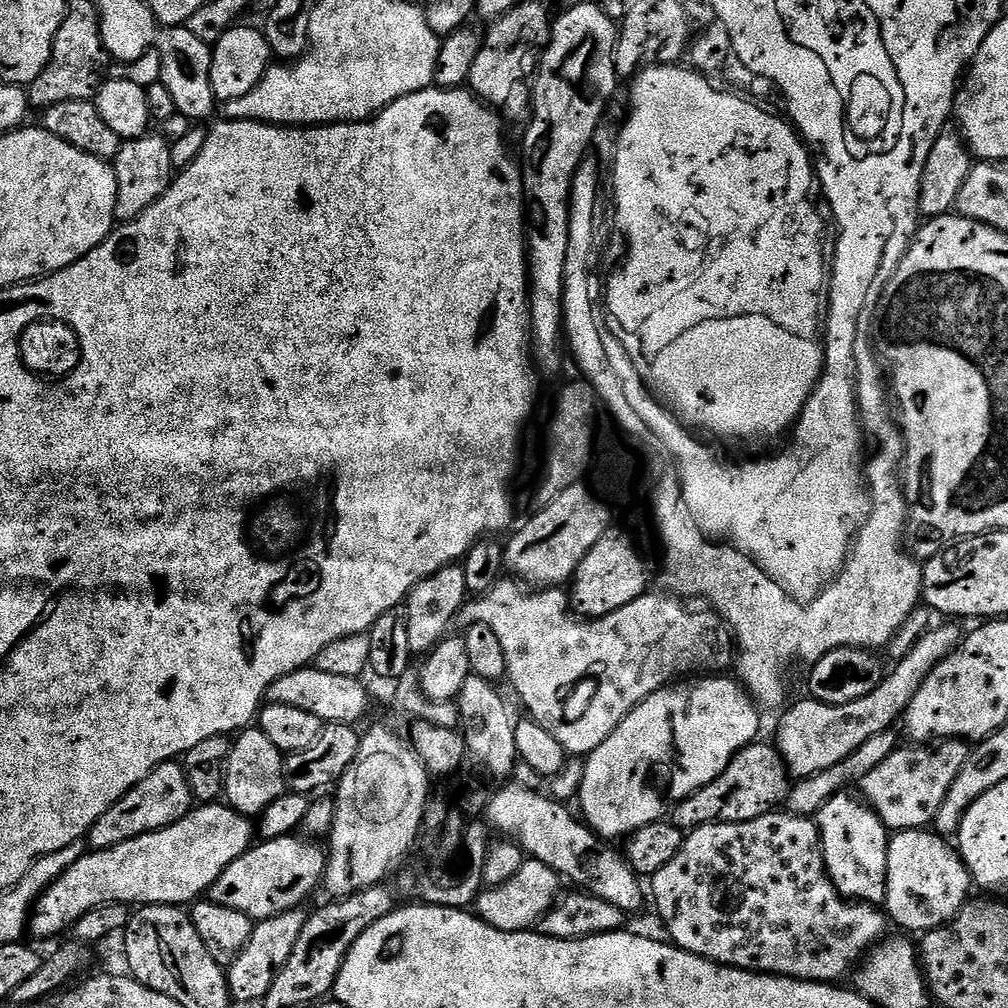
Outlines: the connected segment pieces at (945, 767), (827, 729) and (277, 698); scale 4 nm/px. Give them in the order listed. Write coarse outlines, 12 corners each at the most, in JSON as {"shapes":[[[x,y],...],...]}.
{"shapes":[[[901,746],[862,782],[890,830],[935,821],[970,748]],[[929,628],[883,682],[842,706],[783,709],[774,746],[793,777],[850,758],[903,717],[962,639]],[[299,668],[269,686],[267,703],[325,724],[368,712],[363,679]]]}

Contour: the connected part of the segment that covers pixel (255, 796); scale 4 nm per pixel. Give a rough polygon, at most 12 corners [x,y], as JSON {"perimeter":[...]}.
{"perimeter":[[259,726],[232,740],[223,799],[259,817],[286,792],[285,753]]}

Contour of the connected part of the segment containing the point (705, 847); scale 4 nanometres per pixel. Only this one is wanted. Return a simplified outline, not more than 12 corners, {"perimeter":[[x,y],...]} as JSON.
{"perimeter":[[815,819],[703,824],[650,878],[698,958],[840,982],[885,939]]}

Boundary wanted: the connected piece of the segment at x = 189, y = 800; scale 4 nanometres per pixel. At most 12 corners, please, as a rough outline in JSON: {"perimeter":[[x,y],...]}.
{"perimeter":[[180,762],[160,764],[88,831],[113,848],[194,807]]}

